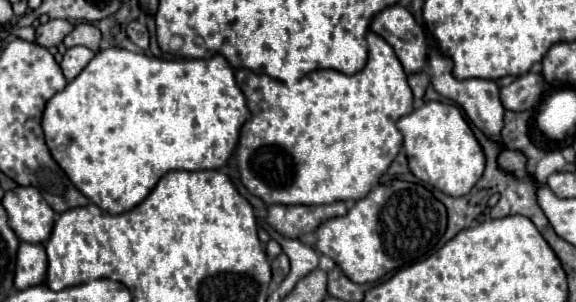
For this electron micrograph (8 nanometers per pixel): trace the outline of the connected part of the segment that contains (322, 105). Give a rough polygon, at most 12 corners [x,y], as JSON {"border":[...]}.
{"border":[[368,32],[354,76],[234,72],[240,180],[270,204],[366,198],[412,112]]}

